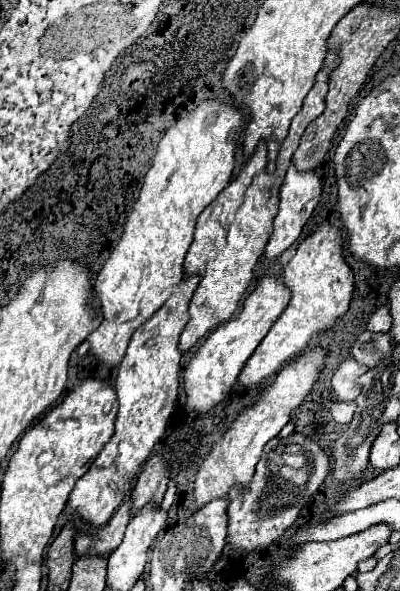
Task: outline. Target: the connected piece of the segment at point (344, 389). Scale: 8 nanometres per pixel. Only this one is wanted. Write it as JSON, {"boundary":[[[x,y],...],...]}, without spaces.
{"boundary":[[[347,359],[347,361],[341,363],[341,367],[337,369],[337,373],[333,375],[333,381],[331,381],[331,383],[333,383],[333,389],[335,389],[337,397],[339,397],[339,401],[351,403],[351,401],[357,399],[357,395],[359,395],[359,391],[361,391],[357,379],[359,379],[363,373],[365,373],[365,371],[361,371],[359,365],[357,365],[353,359]]]}

